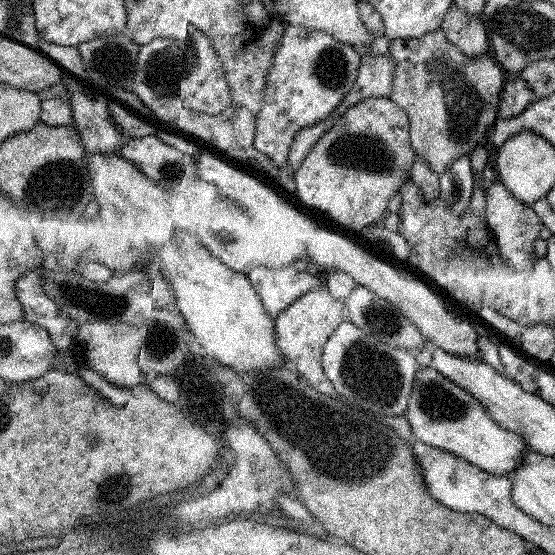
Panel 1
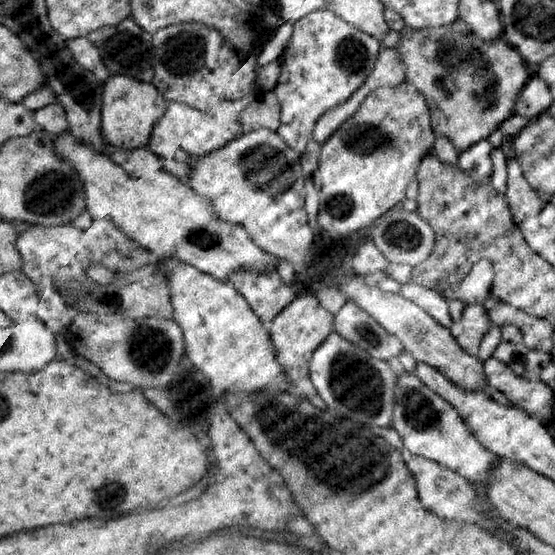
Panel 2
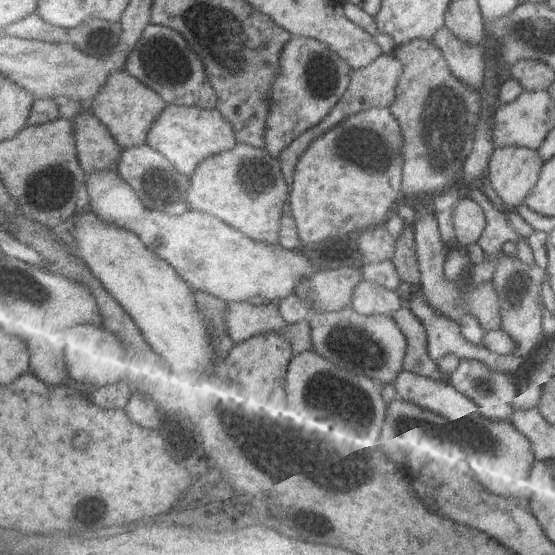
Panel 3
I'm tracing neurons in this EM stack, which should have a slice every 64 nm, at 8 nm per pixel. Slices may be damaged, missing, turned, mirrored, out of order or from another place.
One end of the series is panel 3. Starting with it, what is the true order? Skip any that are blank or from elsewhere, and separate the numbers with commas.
3, 1, 2

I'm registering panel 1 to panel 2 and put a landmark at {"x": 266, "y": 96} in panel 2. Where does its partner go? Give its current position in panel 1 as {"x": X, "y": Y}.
{"x": 243, "y": 109}

